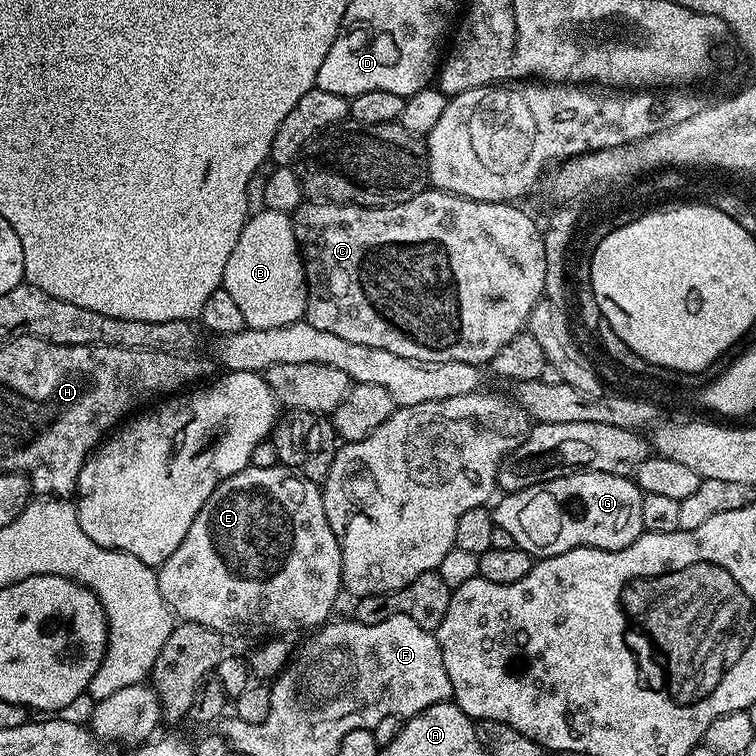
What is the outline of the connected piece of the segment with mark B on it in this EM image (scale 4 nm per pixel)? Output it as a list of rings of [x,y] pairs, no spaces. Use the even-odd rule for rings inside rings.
[[[267,207],[261,211],[253,211],[242,226],[242,234],[238,234],[238,242],[234,242],[234,251],[226,262],[222,287],[234,297],[247,327],[270,330],[305,319],[308,281],[304,278],[304,261],[294,238],[291,215]]]

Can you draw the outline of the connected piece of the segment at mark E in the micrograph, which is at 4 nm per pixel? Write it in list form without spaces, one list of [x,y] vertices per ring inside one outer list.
[[[279,463],[270,466],[252,464],[238,470],[238,474],[223,480],[214,490],[214,494],[210,494],[202,510],[198,510],[194,522],[190,522],[190,530],[186,530],[186,538],[182,538],[182,546],[178,546],[178,550],[174,550],[174,554],[170,554],[170,558],[166,558],[166,562],[156,568],[156,577],[158,594],[162,594],[173,617],[181,621],[198,622],[198,626],[210,626],[210,630],[219,632],[225,638],[231,638],[231,636],[280,638],[285,635],[283,632],[296,632],[299,628],[308,628],[307,630],[320,628],[333,615],[332,607],[335,606],[336,599],[342,596],[340,540],[334,534],[334,530],[330,530],[330,522],[326,522],[324,493],[321,485],[317,481],[308,480],[299,471],[285,468]]]

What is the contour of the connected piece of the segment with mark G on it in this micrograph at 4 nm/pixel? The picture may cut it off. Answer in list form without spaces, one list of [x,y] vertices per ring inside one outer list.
[[[572,472],[568,476],[547,480],[541,484],[530,486],[526,490],[518,490],[501,495],[495,501],[494,519],[496,526],[502,527],[514,538],[517,548],[526,550],[534,558],[557,556],[571,548],[605,548],[613,552],[633,544],[644,532],[642,526],[642,498],[644,493],[635,479],[605,472]]]

